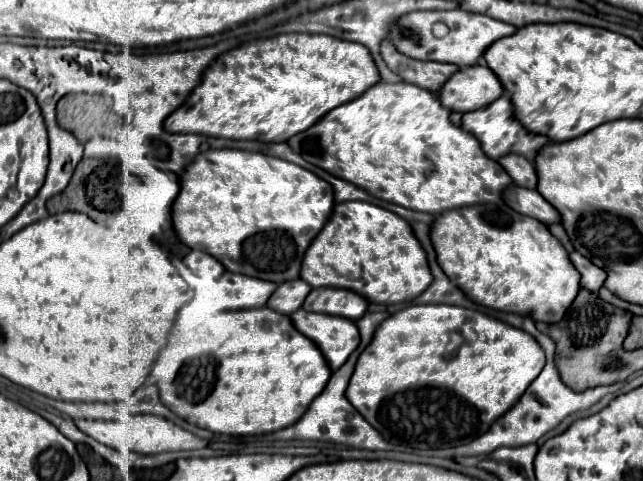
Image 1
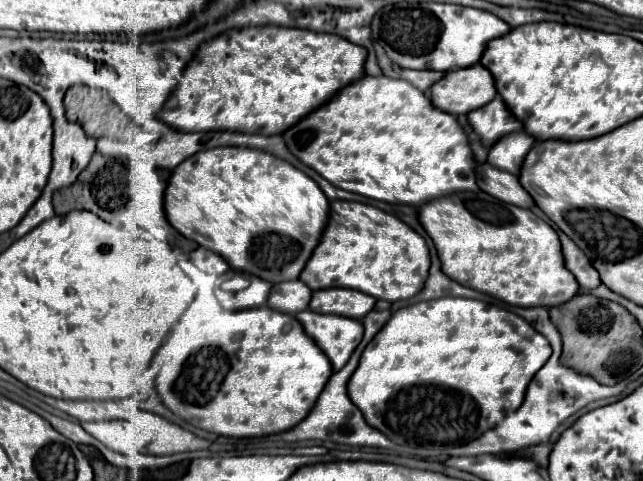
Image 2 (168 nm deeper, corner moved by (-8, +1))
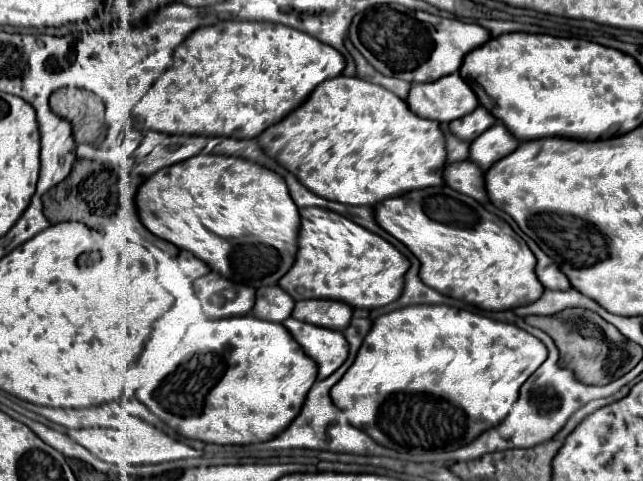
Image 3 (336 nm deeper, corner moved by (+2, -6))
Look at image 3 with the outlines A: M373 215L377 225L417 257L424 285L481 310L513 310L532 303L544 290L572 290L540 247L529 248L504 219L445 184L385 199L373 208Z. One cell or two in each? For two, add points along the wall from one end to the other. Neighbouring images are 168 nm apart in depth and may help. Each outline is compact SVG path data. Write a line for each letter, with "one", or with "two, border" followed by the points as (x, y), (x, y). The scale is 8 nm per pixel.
A: two, border (530, 248), (529, 250), (534, 257), (534, 276), (544, 289)

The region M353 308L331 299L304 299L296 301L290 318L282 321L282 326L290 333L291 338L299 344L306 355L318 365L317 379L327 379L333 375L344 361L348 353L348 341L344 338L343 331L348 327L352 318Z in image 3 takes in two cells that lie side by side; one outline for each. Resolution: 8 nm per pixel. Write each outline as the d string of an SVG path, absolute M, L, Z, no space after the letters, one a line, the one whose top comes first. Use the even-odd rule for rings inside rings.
M304 299L296 301L290 318L315 327L343 332L352 318L353 308L331 299Z
M294 318L284 319L281 325L302 347L306 355L316 362L318 380L333 375L349 355L348 341L344 338L343 332L315 327Z

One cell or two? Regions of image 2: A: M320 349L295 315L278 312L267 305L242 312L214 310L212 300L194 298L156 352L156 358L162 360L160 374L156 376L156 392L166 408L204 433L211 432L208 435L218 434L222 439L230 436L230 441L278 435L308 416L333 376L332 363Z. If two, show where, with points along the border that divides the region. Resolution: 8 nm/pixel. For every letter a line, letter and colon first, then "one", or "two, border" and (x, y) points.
A: one

